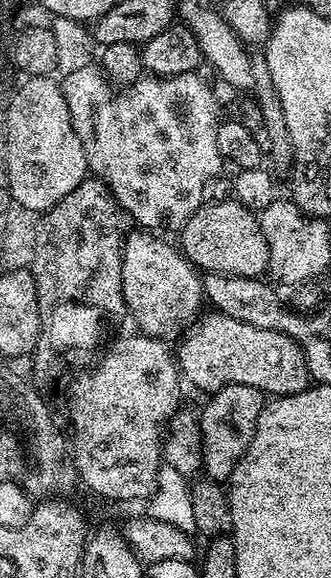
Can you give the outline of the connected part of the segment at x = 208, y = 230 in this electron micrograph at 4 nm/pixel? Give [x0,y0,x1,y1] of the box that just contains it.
[178,197,268,279]

